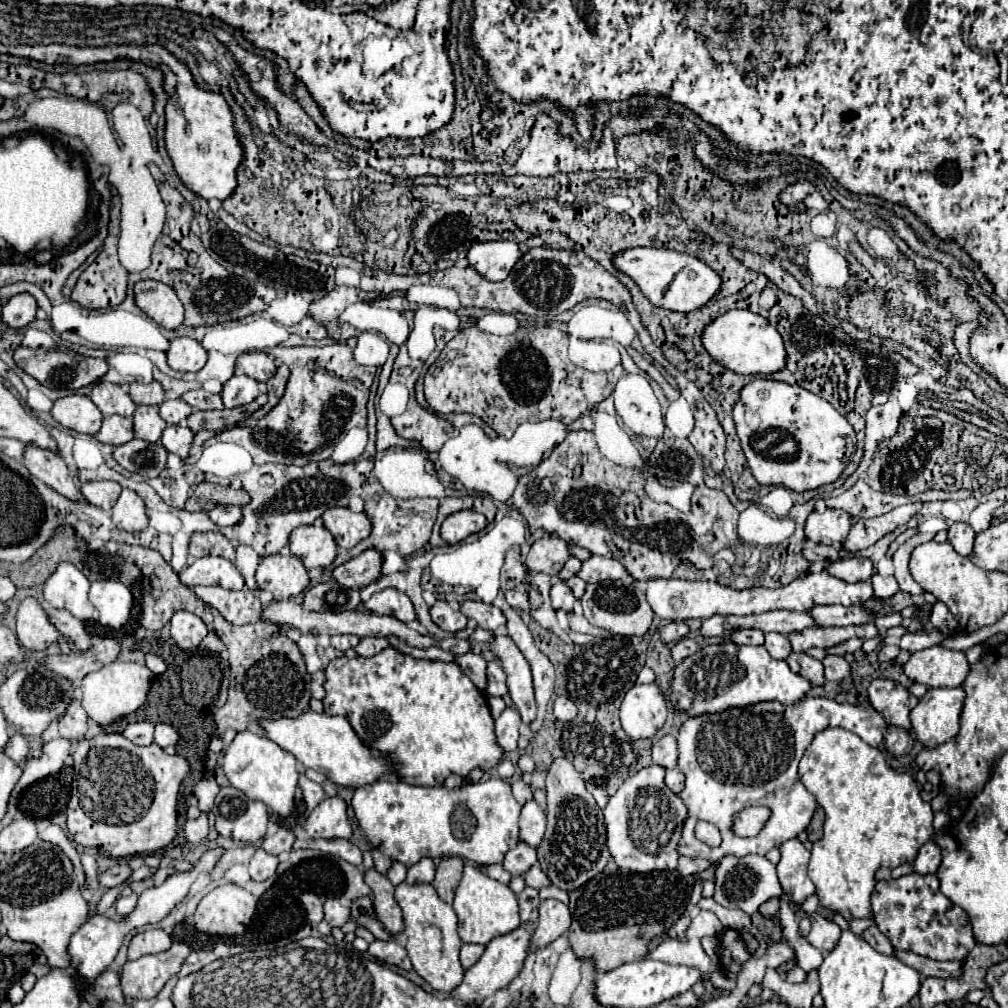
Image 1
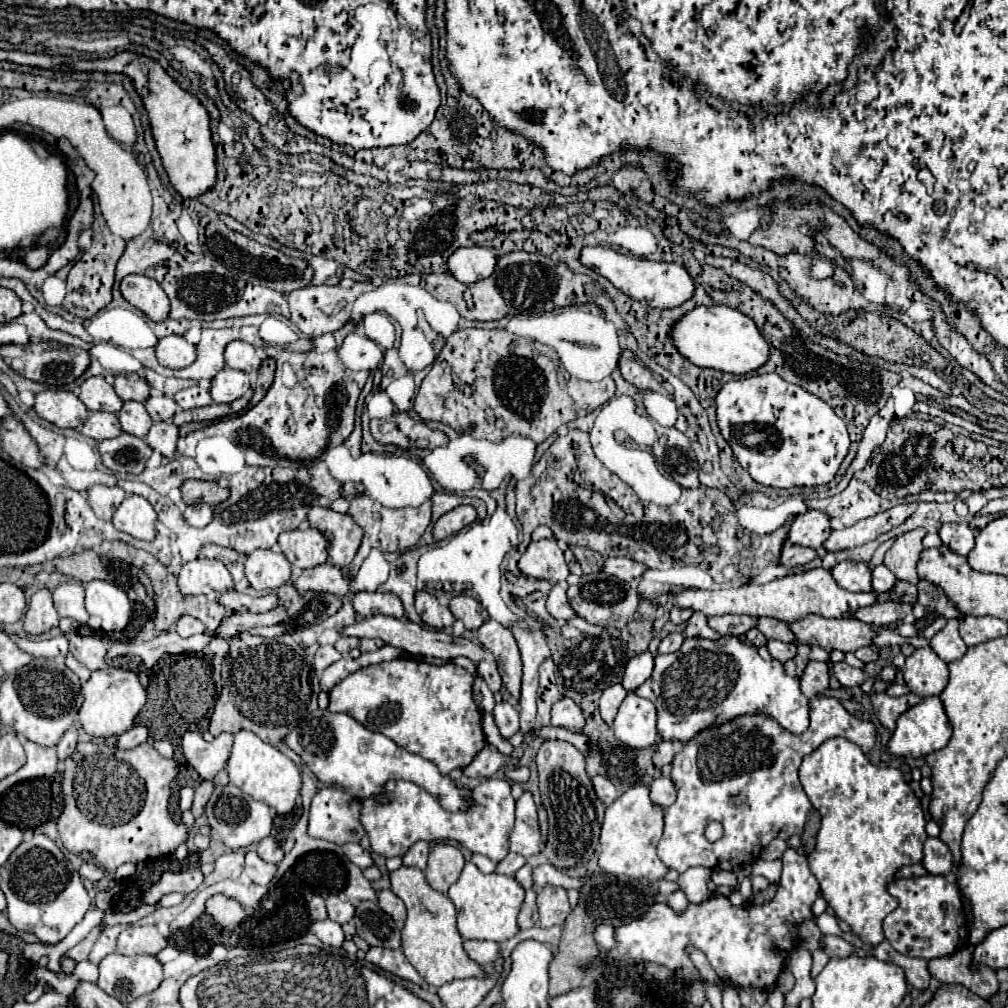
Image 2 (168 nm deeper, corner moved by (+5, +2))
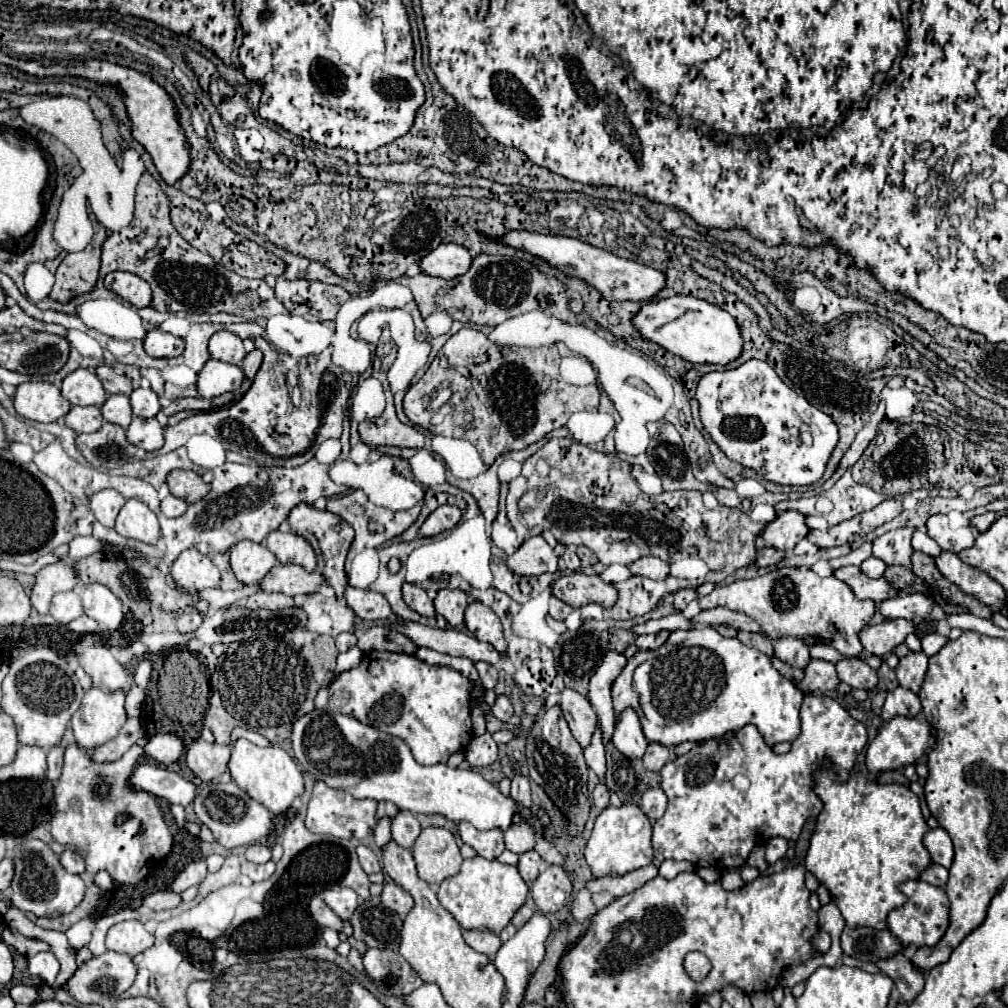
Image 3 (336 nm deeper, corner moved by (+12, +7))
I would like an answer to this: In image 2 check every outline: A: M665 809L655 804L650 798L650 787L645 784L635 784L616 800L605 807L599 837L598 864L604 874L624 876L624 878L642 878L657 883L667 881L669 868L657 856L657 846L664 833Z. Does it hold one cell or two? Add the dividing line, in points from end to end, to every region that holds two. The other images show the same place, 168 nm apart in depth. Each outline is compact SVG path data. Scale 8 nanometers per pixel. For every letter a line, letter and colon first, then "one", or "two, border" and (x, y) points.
A: one

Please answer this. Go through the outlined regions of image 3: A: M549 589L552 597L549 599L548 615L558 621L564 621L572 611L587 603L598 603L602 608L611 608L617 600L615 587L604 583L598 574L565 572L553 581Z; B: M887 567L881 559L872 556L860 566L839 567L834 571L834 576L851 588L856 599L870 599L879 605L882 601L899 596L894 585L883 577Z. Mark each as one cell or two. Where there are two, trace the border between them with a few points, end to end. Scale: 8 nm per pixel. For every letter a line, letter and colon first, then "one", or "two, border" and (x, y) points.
A: two, border (552, 596), (564, 602), (576, 608)
B: two, border (860, 566), (859, 568), (868, 576), (882, 577)

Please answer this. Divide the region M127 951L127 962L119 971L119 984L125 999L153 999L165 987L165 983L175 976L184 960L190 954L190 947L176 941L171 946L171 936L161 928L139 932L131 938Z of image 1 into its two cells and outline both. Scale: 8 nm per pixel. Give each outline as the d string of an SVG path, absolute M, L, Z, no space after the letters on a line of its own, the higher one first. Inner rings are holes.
M161 928L139 932L131 938L127 951L128 960L137 960L150 954L158 954L171 948L171 936L165 934Z
M176 941L172 945L169 950L164 952L146 955L142 958L137 958L137 960L127 960L125 962L118 973L118 986L123 990L122 993L125 999L153 999L165 987L165 983L167 983L169 978L172 978L179 972L191 949L182 941Z

